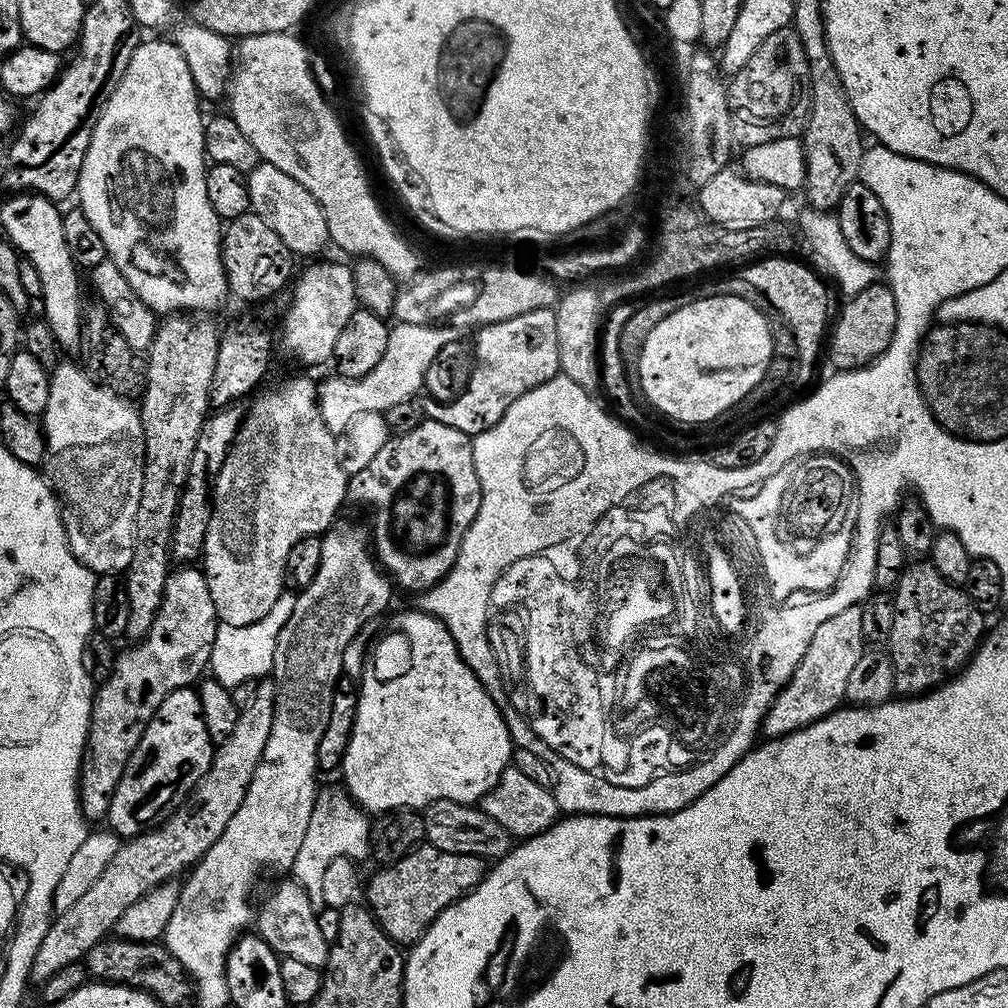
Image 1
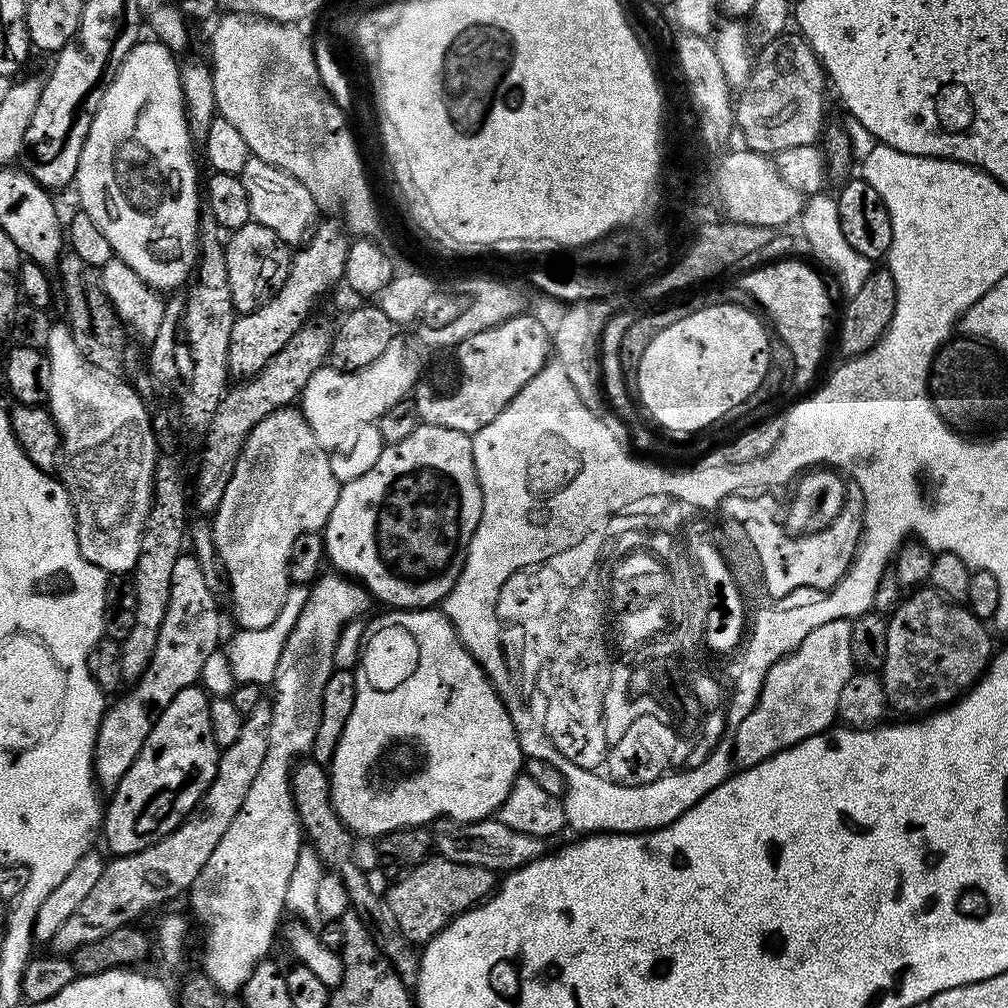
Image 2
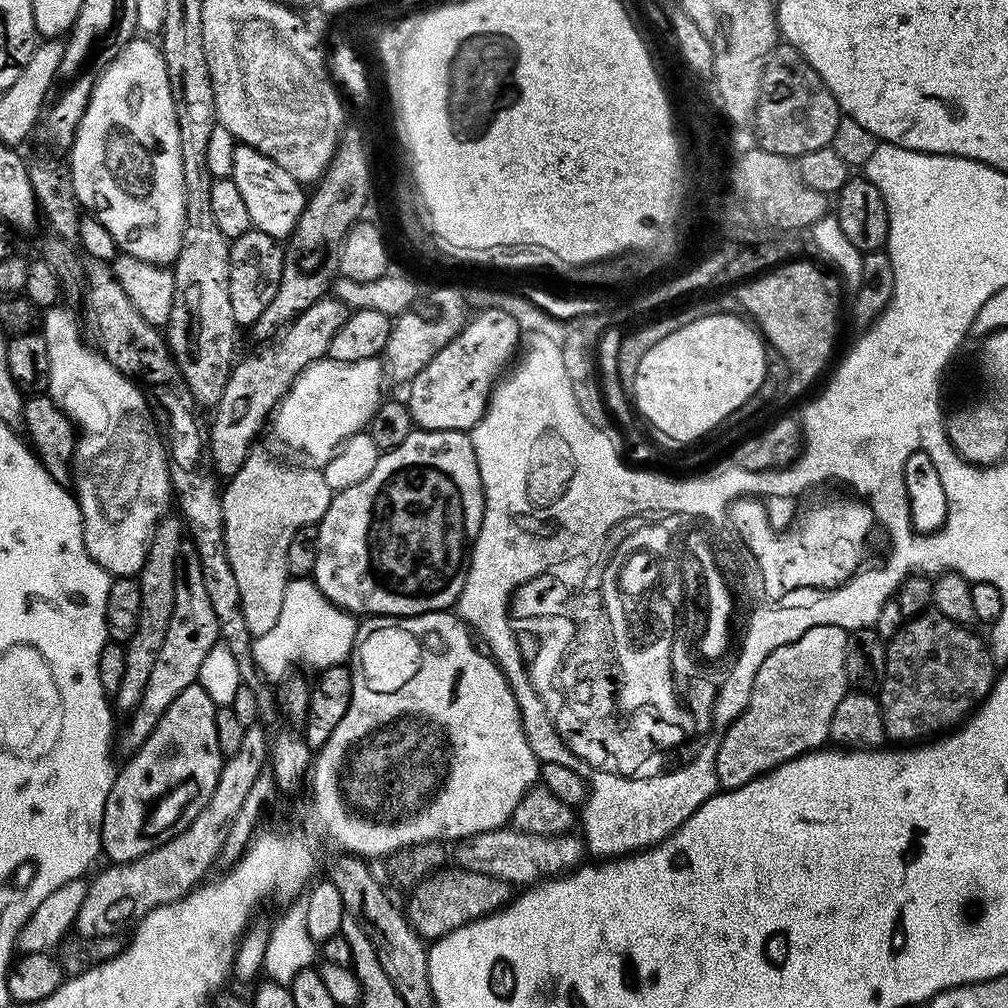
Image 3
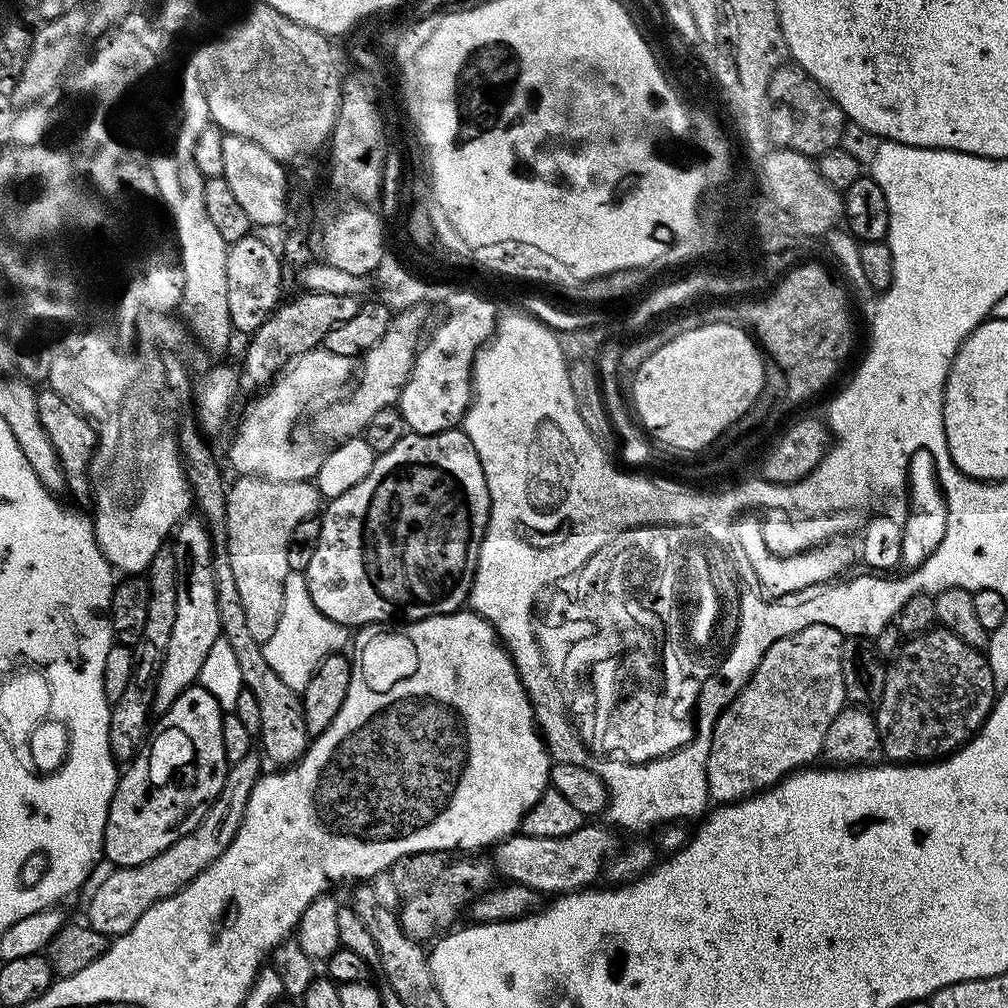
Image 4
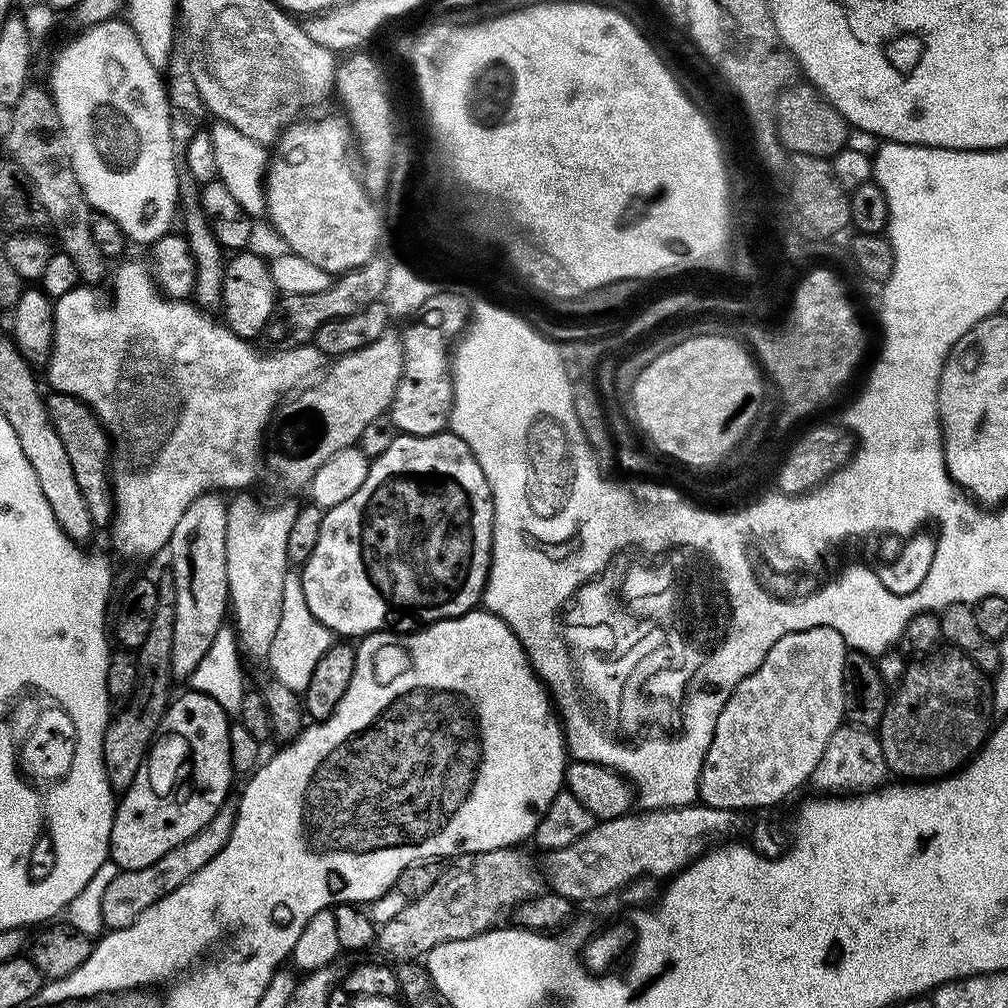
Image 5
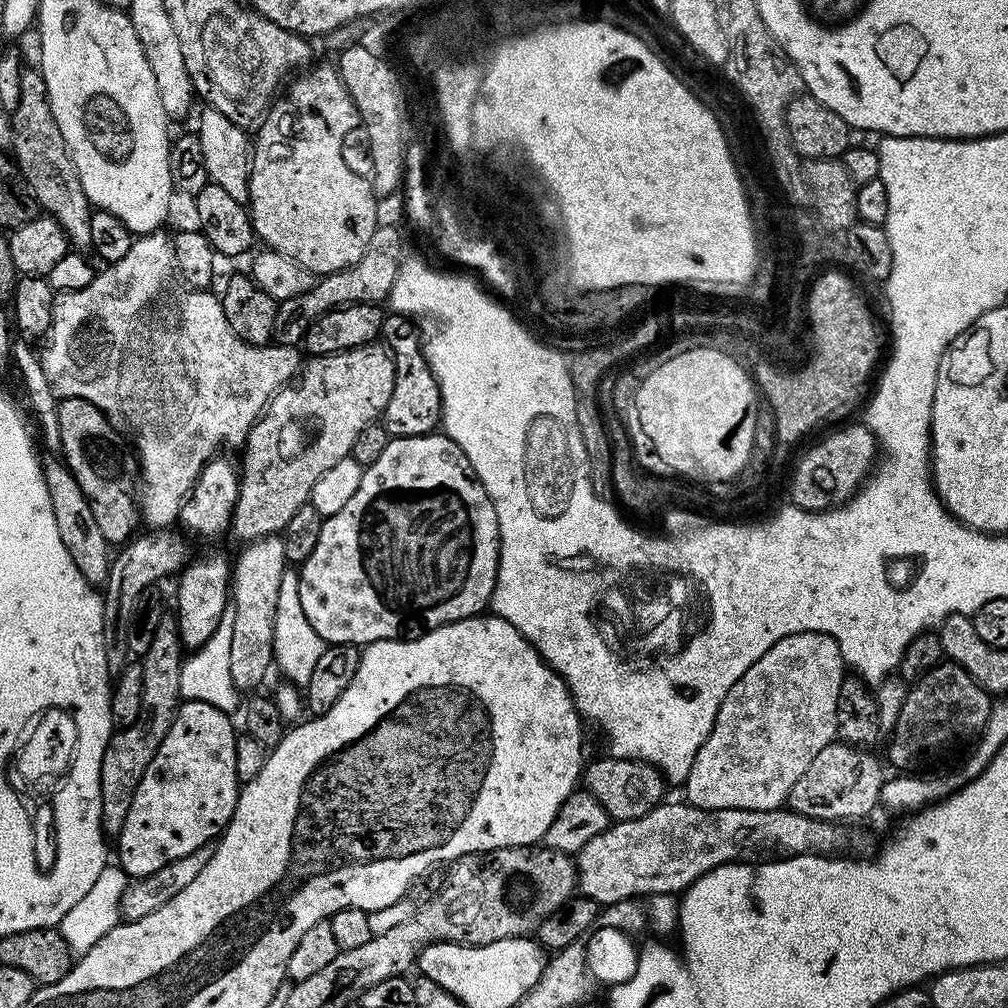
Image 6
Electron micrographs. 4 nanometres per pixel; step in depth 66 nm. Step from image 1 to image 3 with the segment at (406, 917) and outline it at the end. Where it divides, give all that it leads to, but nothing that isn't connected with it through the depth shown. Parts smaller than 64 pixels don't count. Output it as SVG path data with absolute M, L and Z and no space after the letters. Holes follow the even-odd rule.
M445 866L433 872L411 889L406 904L406 915L412 929L425 942L435 942L450 934L455 928L469 924L471 920L481 920L491 912L498 912L514 895L514 885L490 874L467 872L465 868Z

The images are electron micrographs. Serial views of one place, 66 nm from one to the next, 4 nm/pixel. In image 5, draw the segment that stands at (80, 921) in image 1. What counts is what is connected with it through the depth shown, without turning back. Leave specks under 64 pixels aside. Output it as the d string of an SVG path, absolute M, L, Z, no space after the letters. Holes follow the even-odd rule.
M226 802L218 810L218 814L202 830L198 830L198 834L194 834L194 838L182 842L182 846L174 846L174 850L158 858L154 866L146 866L142 870L129 872L120 871L102 897L103 927L115 930L130 926L155 900L161 900L166 894L178 890L178 886L190 882L190 878L194 878L194 874L198 874L198 870L202 870L202 866L206 866L206 862L210 862L214 854L218 854L218 850L226 846L226 842L230 842L230 834L234 830L235 821L236 804Z

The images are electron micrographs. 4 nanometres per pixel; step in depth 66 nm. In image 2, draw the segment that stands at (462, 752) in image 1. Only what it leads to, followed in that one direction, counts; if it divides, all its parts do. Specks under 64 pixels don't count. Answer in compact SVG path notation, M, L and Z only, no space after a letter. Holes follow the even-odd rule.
M431 607L388 610L385 613L385 616L380 616L377 620L367 621L367 636L354 669L356 674L354 710L350 710L350 718L346 718L346 730L342 730L342 738L334 750L334 758L330 765L330 791L336 815L349 833L360 838L379 838L403 828L422 828L431 825L431 820L436 822L441 818L458 820L462 824L473 824L476 820L489 819L493 814L499 813L502 802L506 802L506 794L510 794L514 782L522 774L522 765L526 760L524 751L518 746L514 722L510 722L510 714L502 698L489 682L482 666L478 666L478 662L469 654L466 646L462 646L454 626L443 611Z

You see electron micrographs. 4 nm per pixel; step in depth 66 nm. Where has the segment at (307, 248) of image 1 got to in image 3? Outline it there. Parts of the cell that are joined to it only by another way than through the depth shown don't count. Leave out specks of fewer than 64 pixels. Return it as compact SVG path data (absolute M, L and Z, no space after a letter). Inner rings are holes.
M237 143L234 150L234 170L230 178L234 186L238 186L238 191L246 202L253 229L262 234L270 234L275 240L287 241L296 229L306 203L305 185L286 174L286 170L282 170L278 162L266 158L266 154L241 143Z

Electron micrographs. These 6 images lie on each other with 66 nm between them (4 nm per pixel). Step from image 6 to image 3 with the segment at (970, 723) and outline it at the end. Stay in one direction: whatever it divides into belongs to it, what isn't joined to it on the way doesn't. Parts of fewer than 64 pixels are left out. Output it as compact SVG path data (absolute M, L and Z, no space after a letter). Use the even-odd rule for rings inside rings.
M935 610L921 612L919 616L905 619L900 625L898 634L893 640L887 641L886 647L886 674L878 689L878 699L880 701L880 709L882 710L882 722L884 723L884 734L889 741L895 742L900 746L912 746L917 742L927 741L929 738L939 737L941 734L947 734L957 726L963 725L964 721L983 704L988 692L992 689L998 675L998 665L992 660L991 650L988 648L985 637L983 635L971 632L973 629L966 624L959 624L950 618L946 618L942 613Z

